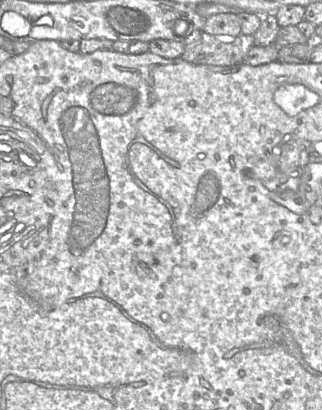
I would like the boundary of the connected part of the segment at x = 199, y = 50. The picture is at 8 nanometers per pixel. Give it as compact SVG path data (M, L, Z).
M204 31L192 32L181 58L192 64L232 66L243 60L254 46L253 35L240 34L235 38L216 37Z

